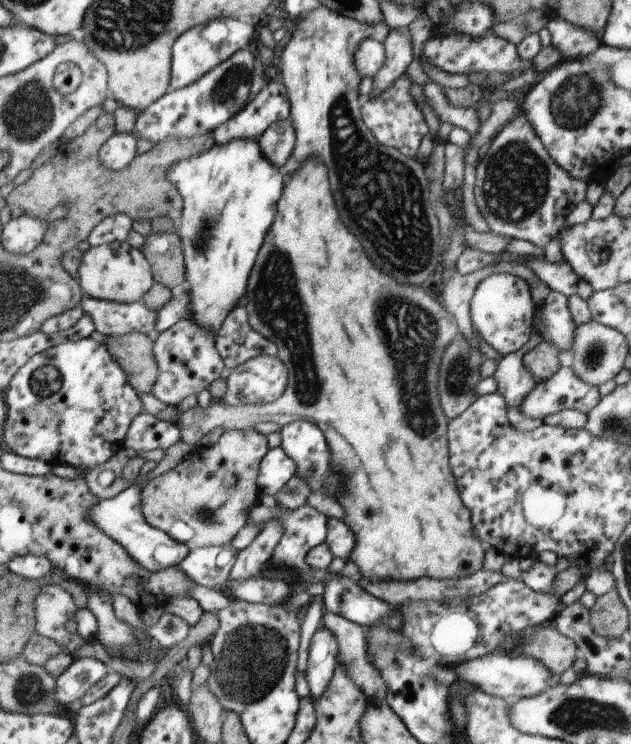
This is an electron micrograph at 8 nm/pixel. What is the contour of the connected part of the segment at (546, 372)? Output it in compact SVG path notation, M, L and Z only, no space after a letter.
M540 341L536 347L523 354L523 366L537 382L549 380L556 373L559 364L559 351L550 341Z

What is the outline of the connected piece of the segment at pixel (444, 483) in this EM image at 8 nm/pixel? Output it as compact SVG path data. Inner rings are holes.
M319 159L308 160L294 176L286 177L286 188L284 188L284 194L282 194L280 204L278 204L276 222L272 224L270 232L266 234L266 240L264 240L264 244L262 244L262 248L258 252L258 260L256 260L247 281L245 296L249 300L247 316L250 327L264 338L270 338L278 346L278 358L284 362L284 366L288 370L287 386L282 396L274 403L244 403L236 406L226 404L223 400L212 400L210 407L206 411L202 411L199 406L196 406L186 412L180 412L176 405L163 404L152 393L142 394L140 396L143 400L144 412L152 414L155 418L175 423L179 427L181 440L194 447L197 447L200 440L216 427L226 428L226 431L250 429L256 427L256 424L264 422L273 422L284 427L301 419L310 420L316 426L320 426L320 430L324 432L324 438L326 438L328 448L330 448L331 470L336 477L340 476L344 480L344 484L339 484L339 491L335 496L335 500L344 509L343 522L347 528L350 528L355 539L355 548L349 555L348 561L353 562L358 567L360 571L358 576L361 576L362 579L376 582L376 580L388 580L388 578L390 580L416 580L416 578L422 578L422 576L434 578L434 576L450 576L450 574L456 576L456 574L460 574L460 576L464 577L464 574L475 574L483 569L489 545L482 543L475 534L475 529L471 522L471 513L462 502L459 489L456 488L456 478L452 476L452 470L450 470L450 464L448 464L449 441L447 433L449 421L442 411L437 392L440 358L444 355L447 345L460 334L459 326L454 316L445 310L445 306L439 304L438 300L434 300L430 294L426 294L420 285L398 284L398 282L390 280L384 272L380 272L368 260L368 256L364 254L362 244L340 222L336 206L334 206L334 198L330 194L328 180L327 168L319 162Z

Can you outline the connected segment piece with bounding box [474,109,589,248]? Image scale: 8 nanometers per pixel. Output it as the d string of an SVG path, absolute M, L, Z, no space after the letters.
M519 109L512 120L498 132L498 136L492 140L488 152L480 158L476 166L474 200L480 214L488 223L491 233L510 239L528 241L545 248L548 242L551 242L565 226L568 216L575 210L575 207L585 200L588 186L588 180L576 179L556 164L536 135L524 110Z

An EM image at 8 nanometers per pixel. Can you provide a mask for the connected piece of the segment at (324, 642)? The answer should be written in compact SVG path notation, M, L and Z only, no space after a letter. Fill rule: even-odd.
M322 625L310 642L306 681L310 687L312 701L321 698L334 675L339 652L336 636Z

